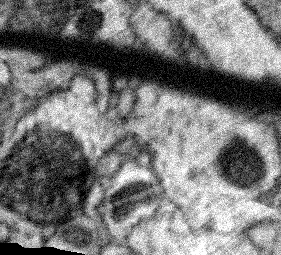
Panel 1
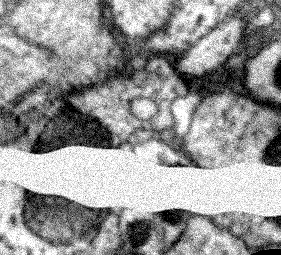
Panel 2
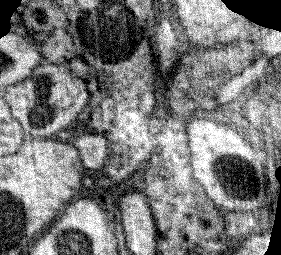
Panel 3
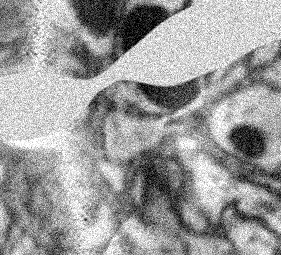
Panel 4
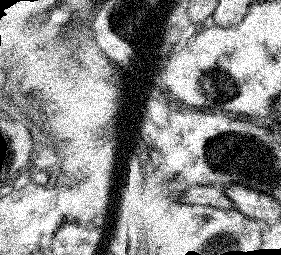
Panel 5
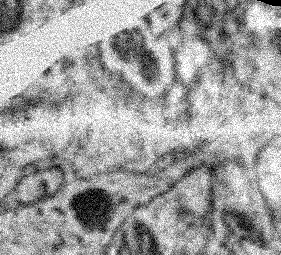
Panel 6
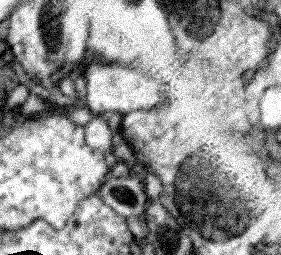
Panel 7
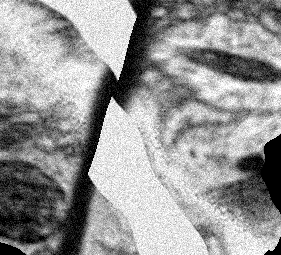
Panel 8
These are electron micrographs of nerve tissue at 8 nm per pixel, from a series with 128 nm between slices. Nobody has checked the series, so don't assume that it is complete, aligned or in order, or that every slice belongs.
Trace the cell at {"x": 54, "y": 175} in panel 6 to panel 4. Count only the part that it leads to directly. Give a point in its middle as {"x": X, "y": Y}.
{"x": 267, "y": 51}

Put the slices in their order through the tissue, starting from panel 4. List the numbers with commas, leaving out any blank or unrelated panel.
4, 5, 6, 3, 2, 1, 7, 8

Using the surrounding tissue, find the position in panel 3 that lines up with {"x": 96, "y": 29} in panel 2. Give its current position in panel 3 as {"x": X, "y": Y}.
{"x": 203, "y": 106}

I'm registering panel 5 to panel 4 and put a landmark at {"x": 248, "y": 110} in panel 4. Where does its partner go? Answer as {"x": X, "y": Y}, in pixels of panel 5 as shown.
{"x": 204, "y": 53}

